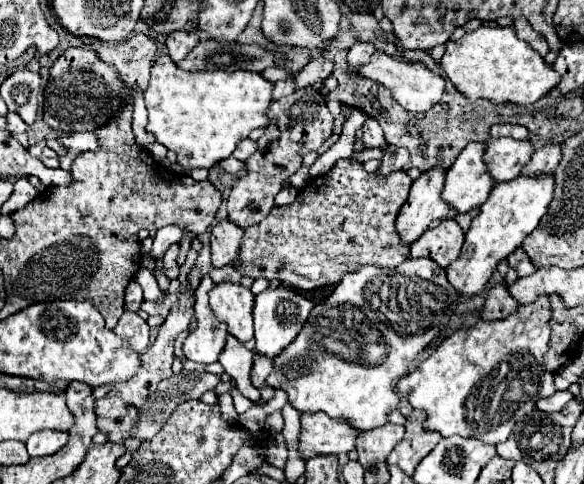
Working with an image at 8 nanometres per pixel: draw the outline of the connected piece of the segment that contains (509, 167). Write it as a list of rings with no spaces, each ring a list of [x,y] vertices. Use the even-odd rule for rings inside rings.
[[[487,138],[485,162],[493,182],[509,182],[519,176],[521,168],[529,162],[533,144],[529,140],[513,138]]]

